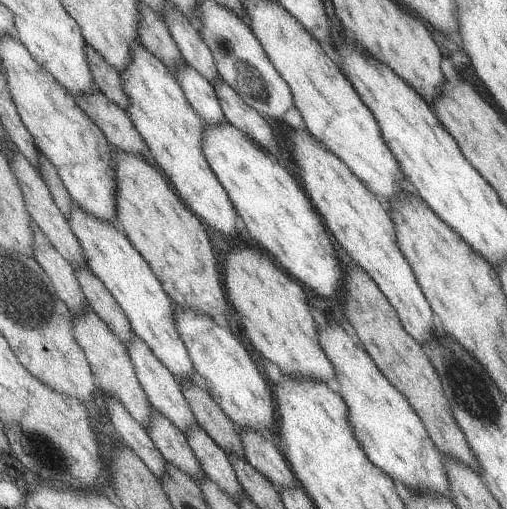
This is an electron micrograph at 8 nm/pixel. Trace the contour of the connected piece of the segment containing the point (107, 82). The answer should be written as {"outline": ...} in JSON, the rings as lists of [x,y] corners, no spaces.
{"outline":[[[89,46],[85,50],[85,54],[87,54],[87,60],[89,60],[89,69],[91,70],[91,74],[93,74],[96,89],[106,98],[117,104],[121,110],[127,110],[129,98],[125,95],[120,72],[109,66]]]}

